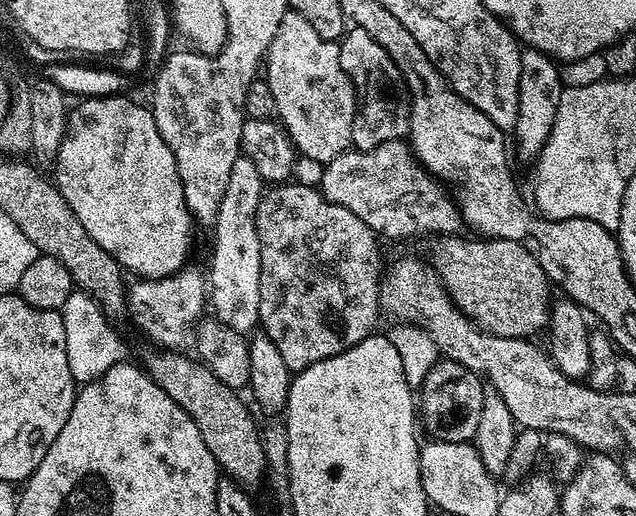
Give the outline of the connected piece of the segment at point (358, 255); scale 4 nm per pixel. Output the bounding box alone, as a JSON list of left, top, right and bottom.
[257,182,379,374]

